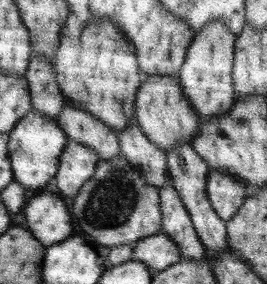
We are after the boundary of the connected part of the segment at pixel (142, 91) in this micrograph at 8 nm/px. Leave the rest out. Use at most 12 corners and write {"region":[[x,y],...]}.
{"region":[[153,75],[134,113],[165,156],[192,145],[199,114],[177,76]]}

